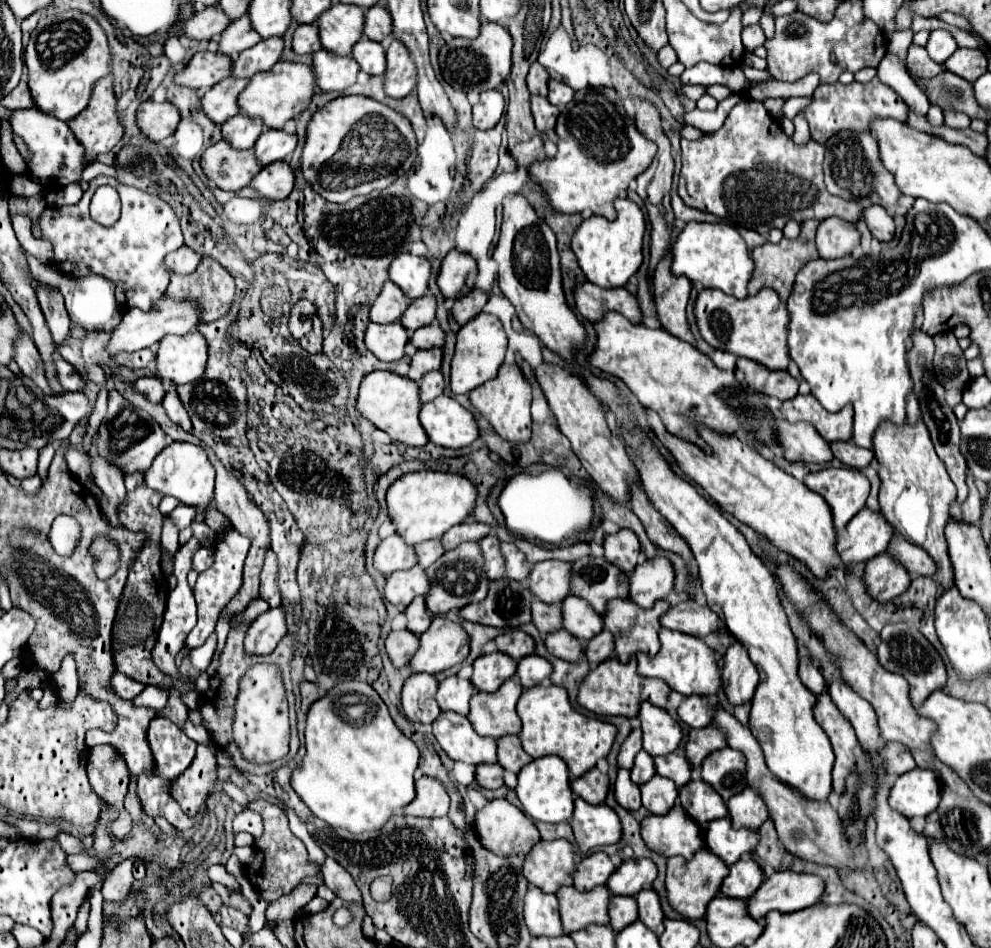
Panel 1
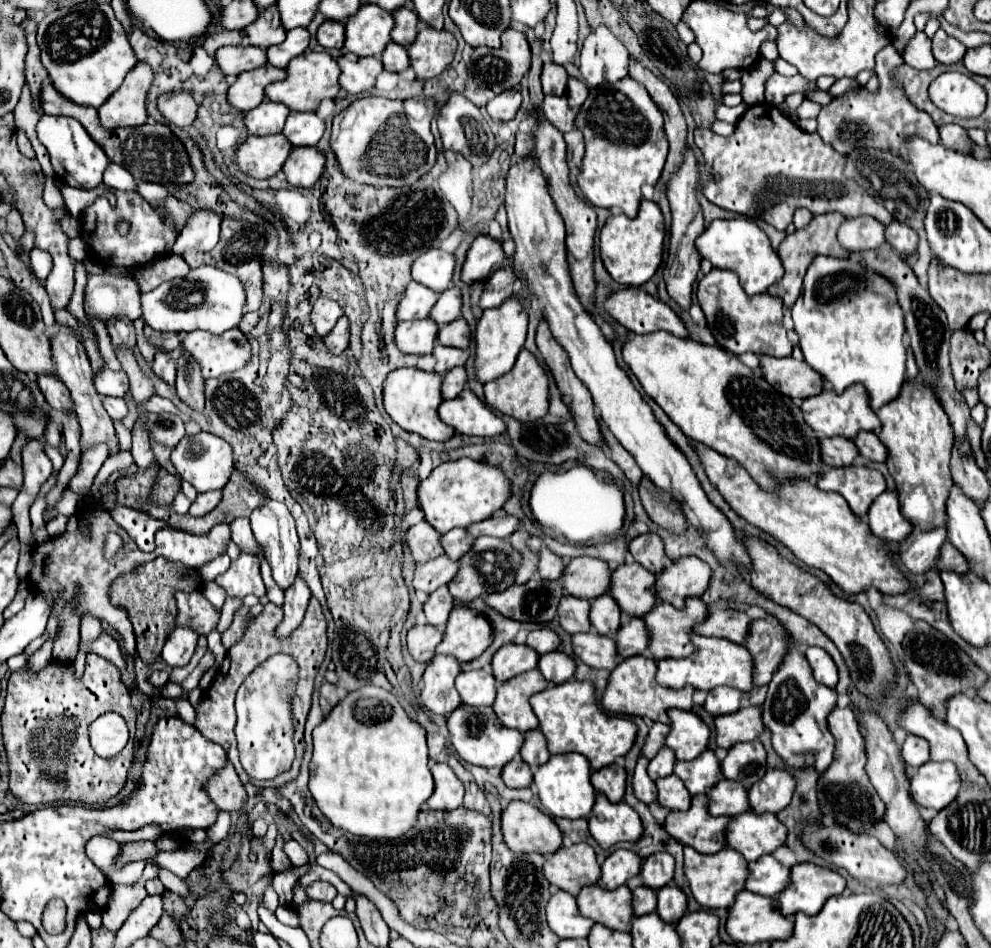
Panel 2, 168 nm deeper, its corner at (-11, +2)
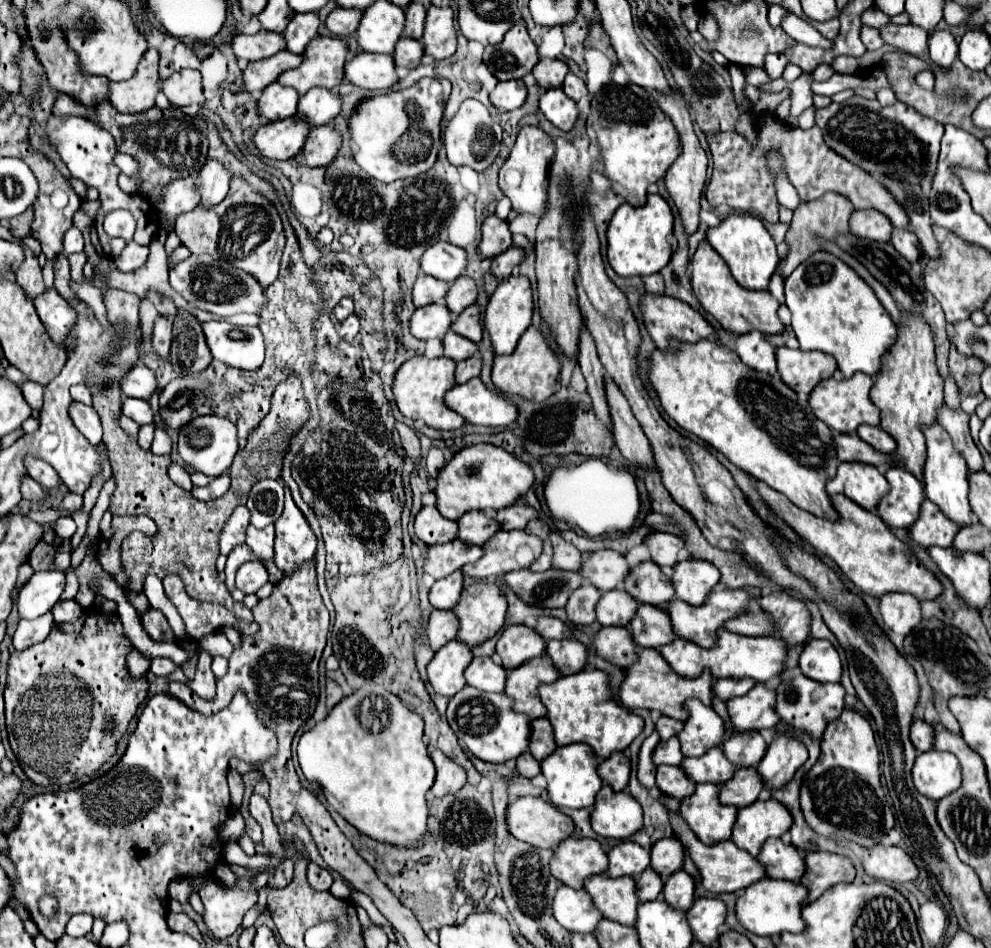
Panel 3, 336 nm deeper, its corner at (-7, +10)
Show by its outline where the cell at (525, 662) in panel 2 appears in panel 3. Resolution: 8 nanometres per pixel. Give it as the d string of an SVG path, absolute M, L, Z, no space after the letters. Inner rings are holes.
M526 625L506 627L496 645L496 653L500 655L502 665L506 669L516 669L524 661L538 657L544 651L546 651L546 641Z

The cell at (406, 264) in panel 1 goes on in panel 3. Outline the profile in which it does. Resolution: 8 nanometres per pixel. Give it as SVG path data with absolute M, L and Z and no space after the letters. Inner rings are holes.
M438 241L426 249L422 257L422 271L426 275L452 283L464 273L466 263L468 263L468 257L462 247Z

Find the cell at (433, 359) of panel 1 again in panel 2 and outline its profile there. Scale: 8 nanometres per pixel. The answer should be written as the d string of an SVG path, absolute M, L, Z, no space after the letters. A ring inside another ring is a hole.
M438 343L434 345L432 355L436 357L434 373L438 373L438 375L444 375L444 373L450 371L452 367L464 365L466 359L468 359L468 351L456 349L456 347L442 347L442 345L438 345Z

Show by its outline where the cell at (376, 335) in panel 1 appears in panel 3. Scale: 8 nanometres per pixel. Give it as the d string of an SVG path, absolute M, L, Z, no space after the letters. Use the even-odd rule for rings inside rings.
M432 303L416 309L410 321L410 331L418 339L434 339L444 337L450 331L452 313L442 303Z

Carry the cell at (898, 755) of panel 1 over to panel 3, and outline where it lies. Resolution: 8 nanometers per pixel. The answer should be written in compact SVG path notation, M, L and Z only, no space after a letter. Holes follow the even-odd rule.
M916 719L912 723L910 737L912 737L912 743L916 745L918 753L930 751L932 745L934 745L934 727L932 727L932 723L926 723L924 719Z

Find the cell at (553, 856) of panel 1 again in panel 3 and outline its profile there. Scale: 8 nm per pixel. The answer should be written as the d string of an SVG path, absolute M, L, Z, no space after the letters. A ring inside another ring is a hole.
M568 837L554 849L550 869L558 881L572 889L580 889L586 877L608 869L608 857L600 841Z

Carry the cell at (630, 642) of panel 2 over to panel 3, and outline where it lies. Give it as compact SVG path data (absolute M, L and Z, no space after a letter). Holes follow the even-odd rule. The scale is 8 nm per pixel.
M640 605L636 617L630 623L632 637L638 647L662 647L672 643L678 635L672 629L670 615L656 605Z

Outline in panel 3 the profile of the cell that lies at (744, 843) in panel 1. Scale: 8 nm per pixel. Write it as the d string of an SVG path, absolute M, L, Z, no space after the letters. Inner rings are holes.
M754 801L752 805L738 811L732 841L740 849L746 849L750 855L758 857L764 841L768 837L784 835L792 827L792 823L792 815L780 801Z

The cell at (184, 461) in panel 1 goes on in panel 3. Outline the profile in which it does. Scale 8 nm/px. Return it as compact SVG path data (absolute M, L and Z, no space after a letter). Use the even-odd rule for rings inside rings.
M218 415L194 417L188 425L184 425L180 429L178 453L186 465L190 465L194 471L206 473L208 477L216 477L220 473L226 473L238 453L236 425L232 421L226 421L224 417L218 417Z

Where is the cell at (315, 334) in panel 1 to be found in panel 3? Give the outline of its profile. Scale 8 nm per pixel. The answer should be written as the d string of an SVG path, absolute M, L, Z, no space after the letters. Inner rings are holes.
M350 315L346 321L340 323L340 335L346 339L346 341L352 341L360 331L360 319L356 315Z

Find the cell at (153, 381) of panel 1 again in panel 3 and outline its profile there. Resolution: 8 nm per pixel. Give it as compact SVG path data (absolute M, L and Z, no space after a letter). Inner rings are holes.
M158 315L158 319L154 321L154 337L152 337L154 351L160 357L168 357L170 343L172 343L172 321L162 317L162 315Z

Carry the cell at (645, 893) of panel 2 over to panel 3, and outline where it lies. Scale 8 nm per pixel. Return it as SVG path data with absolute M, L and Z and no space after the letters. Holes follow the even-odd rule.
M648 867L636 879L636 885L638 885L638 897L640 897L640 901L654 901L654 899L658 899L658 895L662 893L662 887L664 887L660 875L652 867Z

